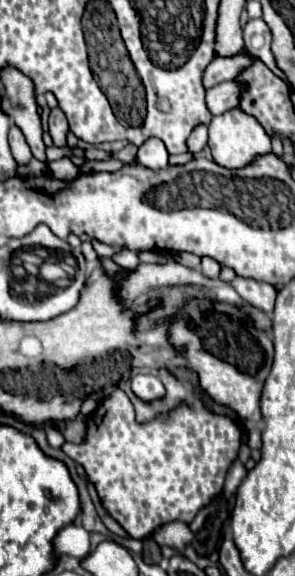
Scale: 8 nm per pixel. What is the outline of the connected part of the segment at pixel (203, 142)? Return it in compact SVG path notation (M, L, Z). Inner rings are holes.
M199 124L199 126L191 132L191 136L189 136L189 140L187 140L187 146L189 146L189 152L191 152L191 154L197 154L197 152L201 152L201 150L207 146L207 126L205 126L205 124Z

